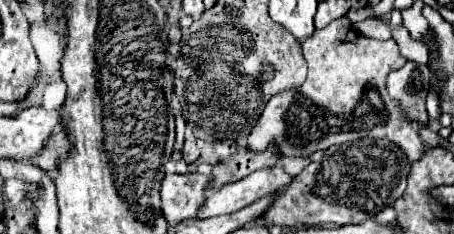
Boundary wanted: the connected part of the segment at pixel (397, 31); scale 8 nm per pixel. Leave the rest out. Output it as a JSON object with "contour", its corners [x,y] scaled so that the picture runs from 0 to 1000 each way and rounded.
{"contour":[[[870,115],[866,124],[866,167],[874,175],[874,192],[879,192],[883,226],[892,235],[892,252],[914,261],[914,269],[941,269],[945,261],[945,218],[941,218],[936,184],[910,175],[892,115]]]}

